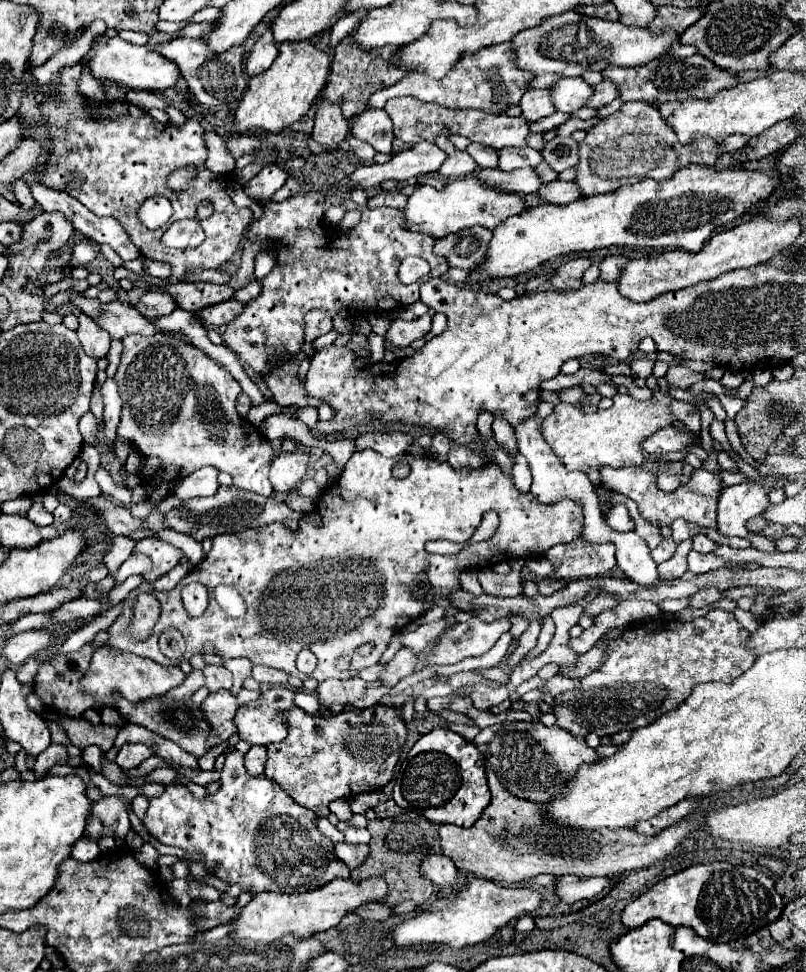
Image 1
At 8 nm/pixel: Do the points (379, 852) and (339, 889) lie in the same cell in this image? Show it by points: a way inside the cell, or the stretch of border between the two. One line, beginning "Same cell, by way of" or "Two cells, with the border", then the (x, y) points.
Two cells, with the border (350, 877), (357, 883), (370, 878), (384, 878), (388, 885), (388, 893), (381, 903)

